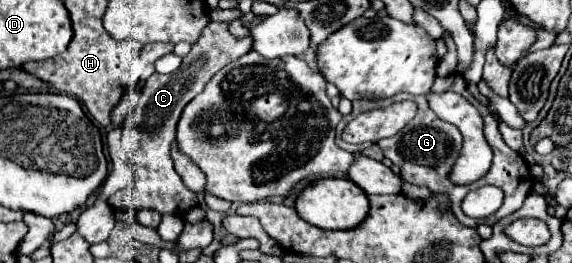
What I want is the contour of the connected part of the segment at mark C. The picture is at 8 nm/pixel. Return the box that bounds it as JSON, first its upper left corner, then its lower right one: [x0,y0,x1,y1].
[108,22,254,214]

